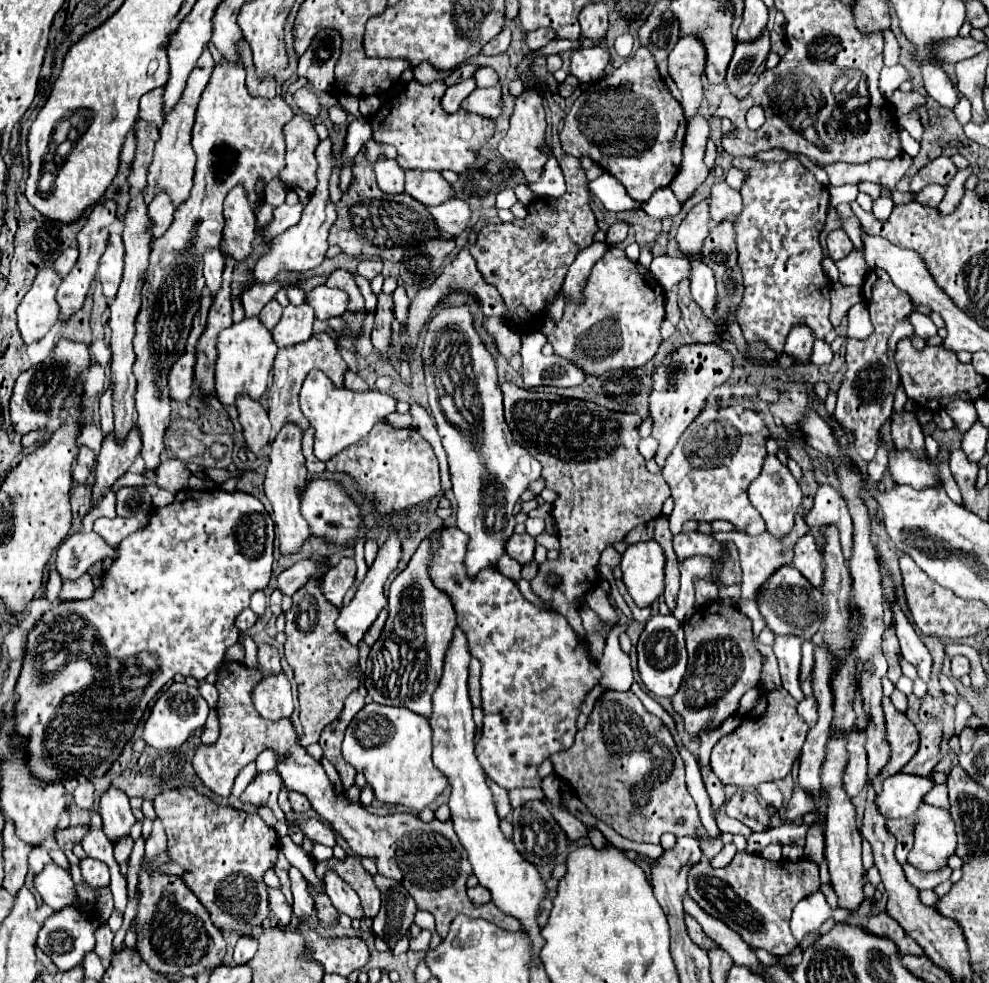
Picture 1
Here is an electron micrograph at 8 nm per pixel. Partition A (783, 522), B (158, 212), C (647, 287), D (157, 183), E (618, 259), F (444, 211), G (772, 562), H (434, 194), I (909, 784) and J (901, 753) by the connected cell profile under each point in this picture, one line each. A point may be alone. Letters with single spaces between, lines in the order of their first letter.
A
B
C E
D
F
G
H
I
J

